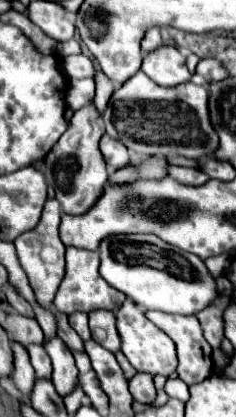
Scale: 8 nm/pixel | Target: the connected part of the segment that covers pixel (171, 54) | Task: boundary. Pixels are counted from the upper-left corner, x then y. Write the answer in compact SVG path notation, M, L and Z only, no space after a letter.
M162 45L160 49L144 55L142 71L162 87L182 85L192 79L186 59L174 45Z

